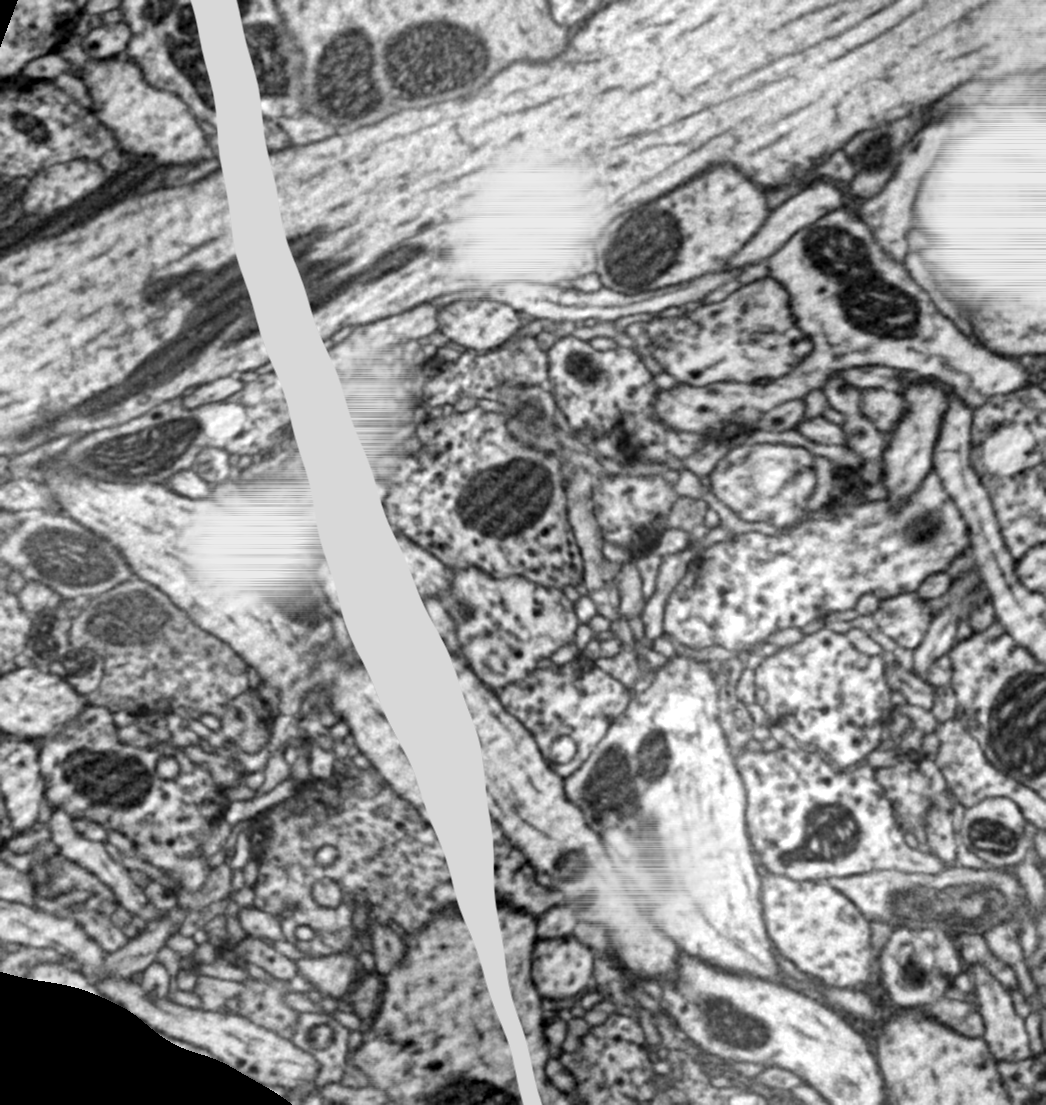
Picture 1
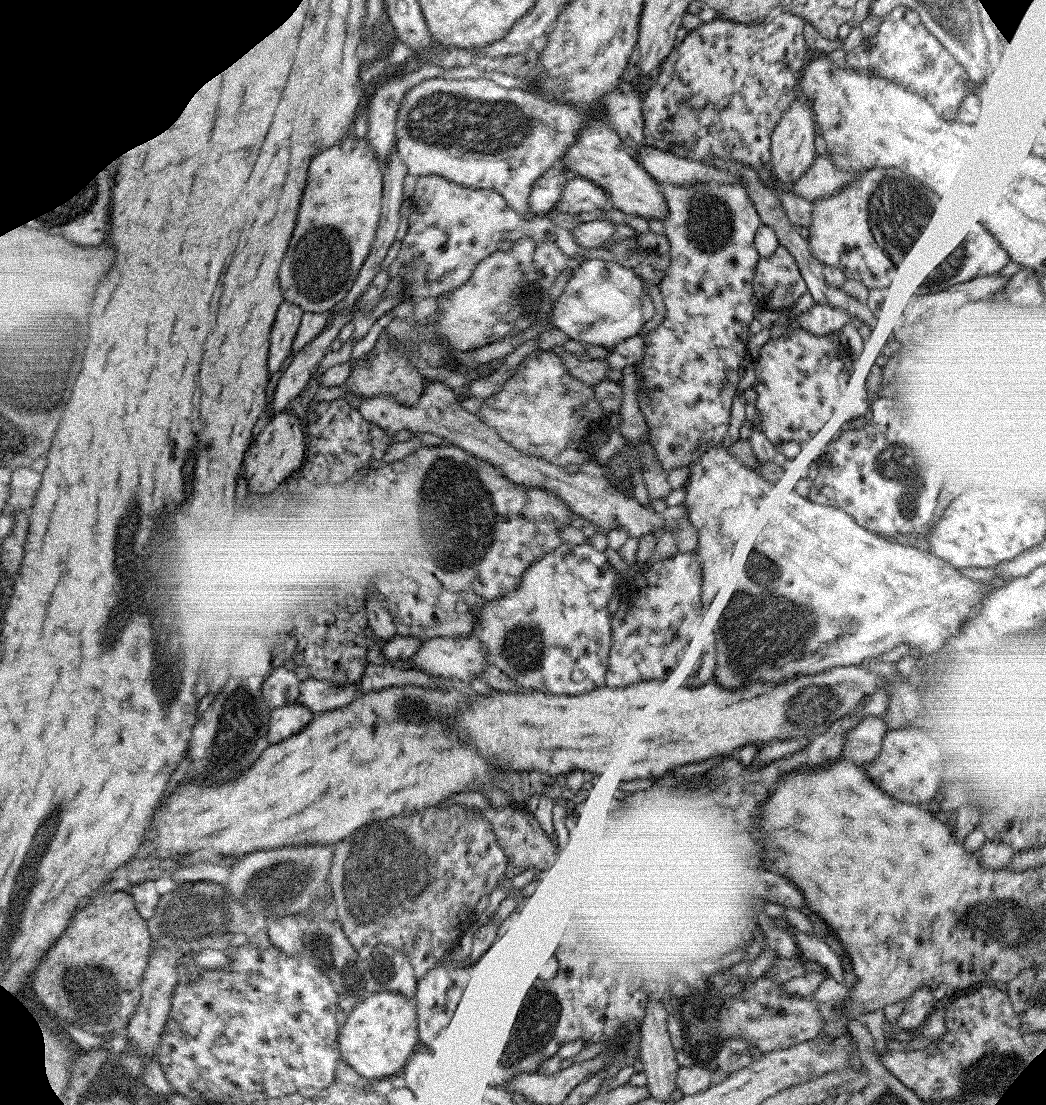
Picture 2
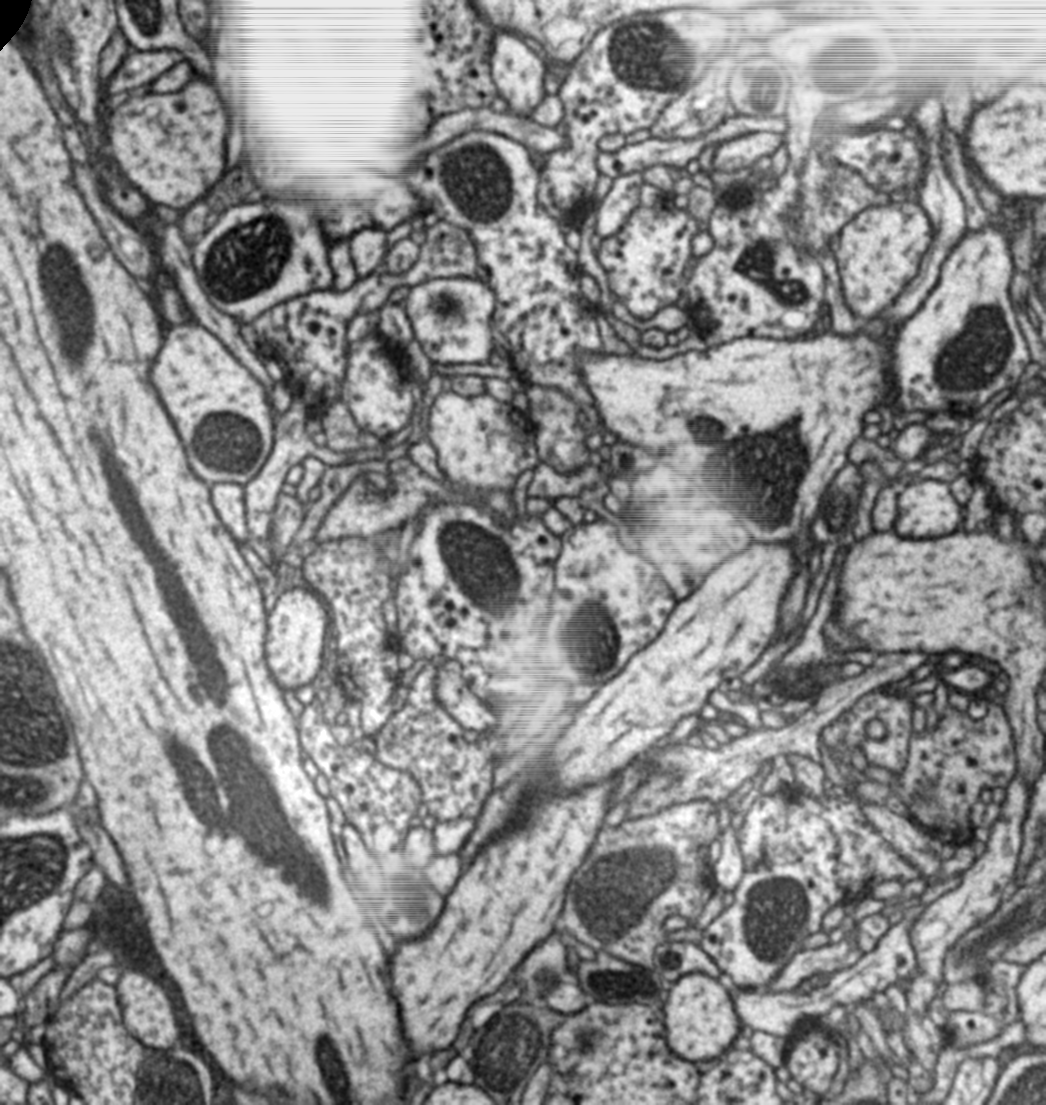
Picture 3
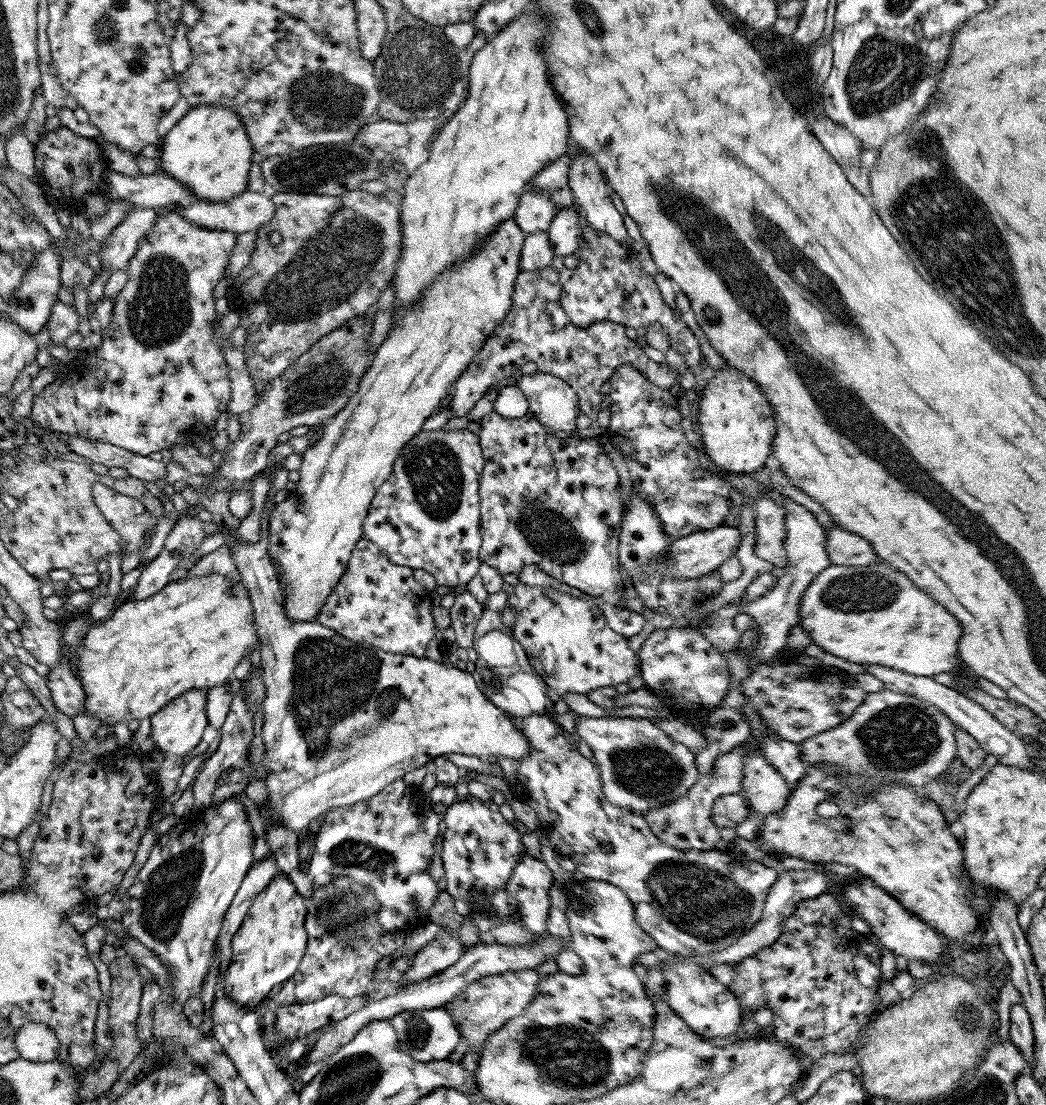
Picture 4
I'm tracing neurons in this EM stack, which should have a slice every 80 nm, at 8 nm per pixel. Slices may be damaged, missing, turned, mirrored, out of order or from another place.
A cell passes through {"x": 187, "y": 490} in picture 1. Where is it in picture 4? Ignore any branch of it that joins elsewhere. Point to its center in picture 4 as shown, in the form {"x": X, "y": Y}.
{"x": 535, "y": 210}

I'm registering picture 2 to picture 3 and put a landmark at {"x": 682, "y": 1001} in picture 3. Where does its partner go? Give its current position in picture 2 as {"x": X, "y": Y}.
{"x": 368, "y": 1010}

